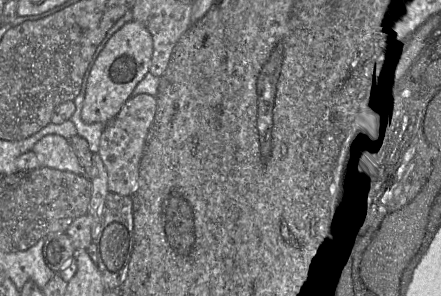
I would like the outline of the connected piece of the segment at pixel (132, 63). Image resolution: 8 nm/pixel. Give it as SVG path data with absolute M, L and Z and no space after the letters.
M131 21L119 29L108 41L88 74L81 111L82 121L87 124L108 124L115 119L133 97L135 88L150 72L153 52L152 35L142 23Z

